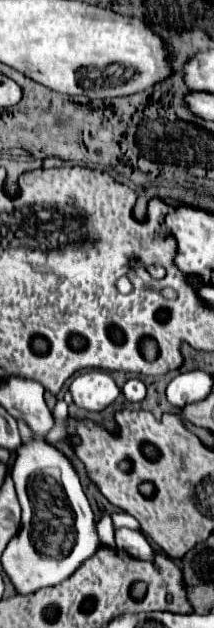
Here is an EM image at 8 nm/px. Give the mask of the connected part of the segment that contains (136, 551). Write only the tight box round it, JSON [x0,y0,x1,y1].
[116,529,154,561]

